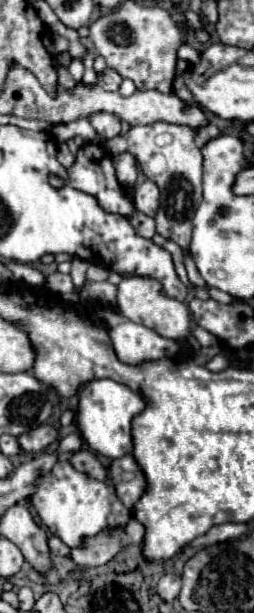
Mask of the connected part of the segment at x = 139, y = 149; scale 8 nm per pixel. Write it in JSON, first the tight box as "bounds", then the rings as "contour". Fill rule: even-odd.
{"bounds":[105,121,203,249],"contour":[[[157,121],[151,125],[135,125],[125,135],[117,135],[105,141],[111,155],[131,153],[141,167],[141,173],[153,181],[161,191],[161,207],[155,215],[157,233],[165,239],[173,239],[181,249],[189,247],[191,241],[191,221],[195,209],[201,203],[201,177],[203,177],[203,157],[195,145],[195,129],[187,125],[173,125]]]}

